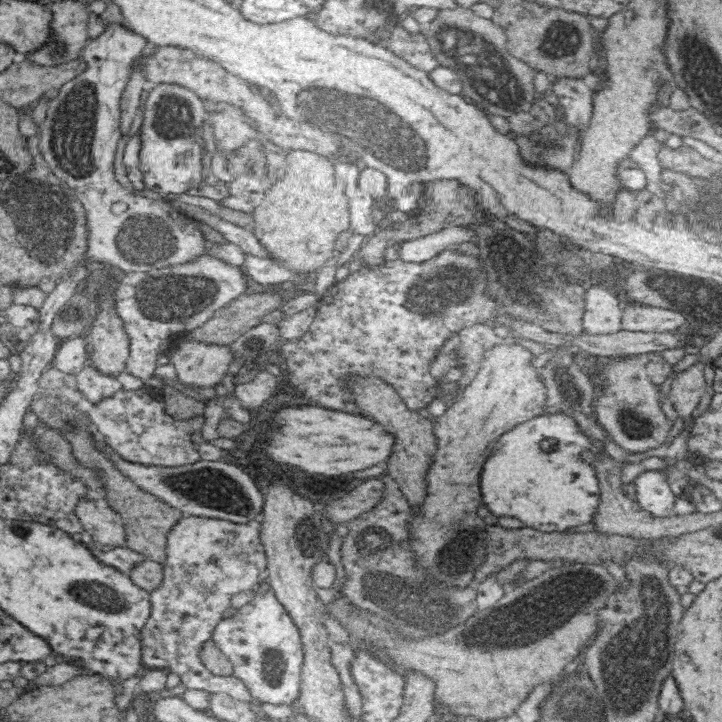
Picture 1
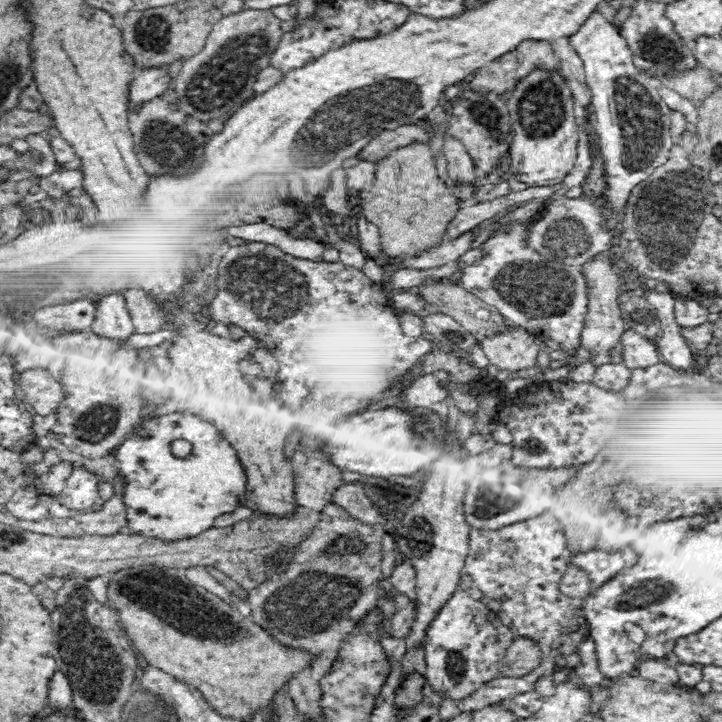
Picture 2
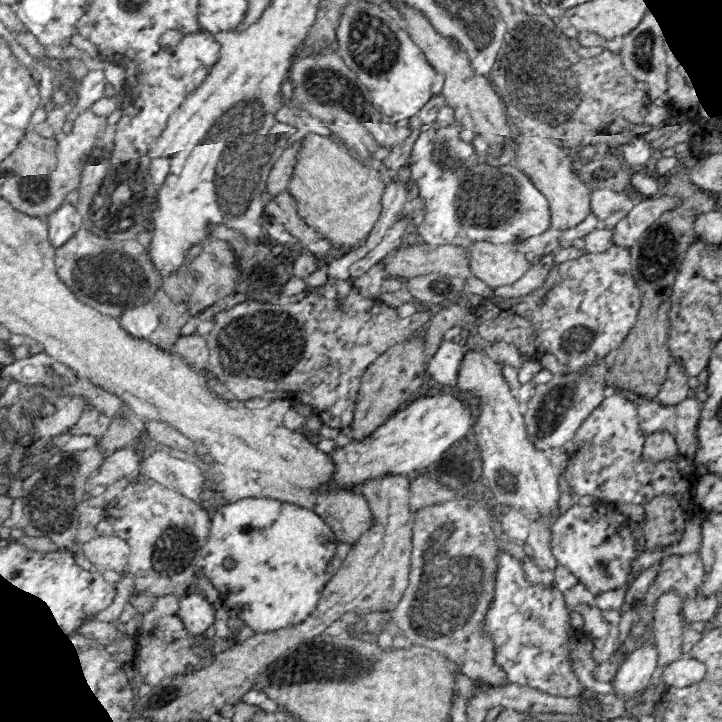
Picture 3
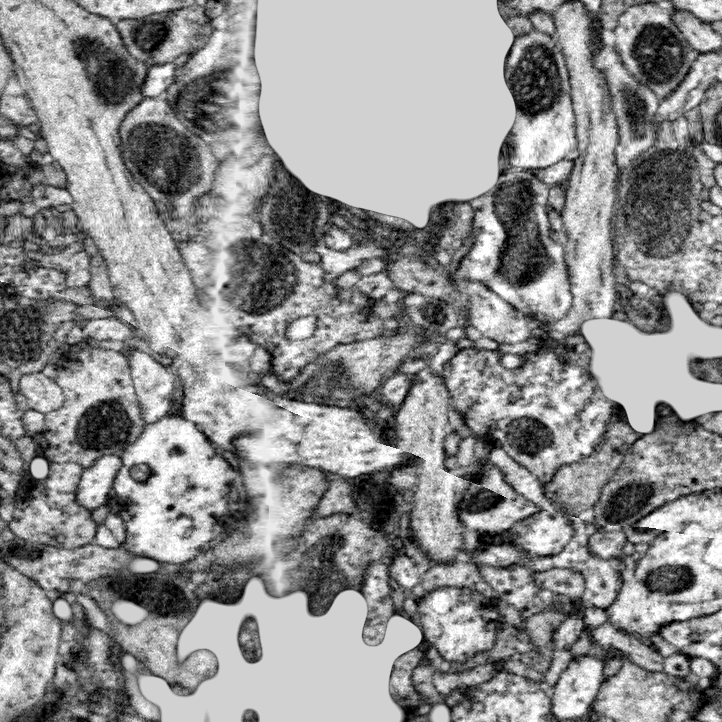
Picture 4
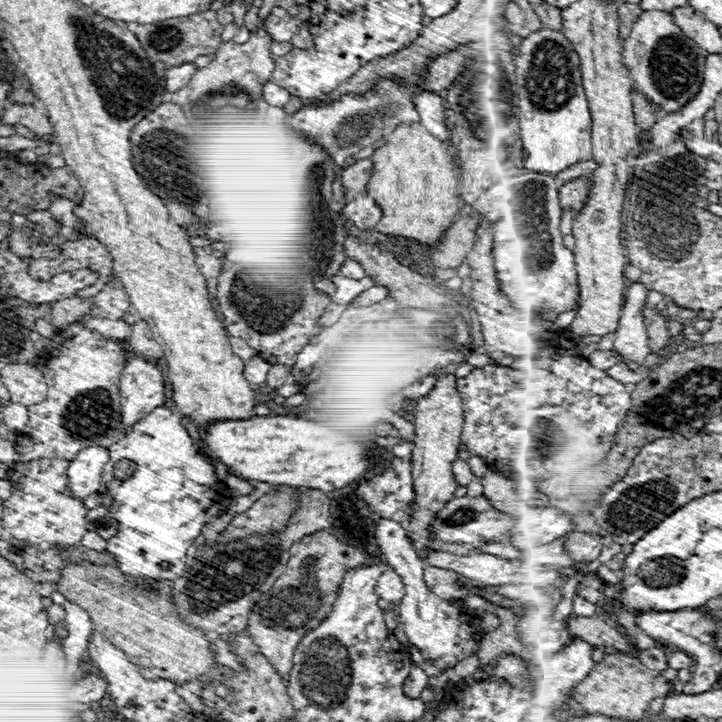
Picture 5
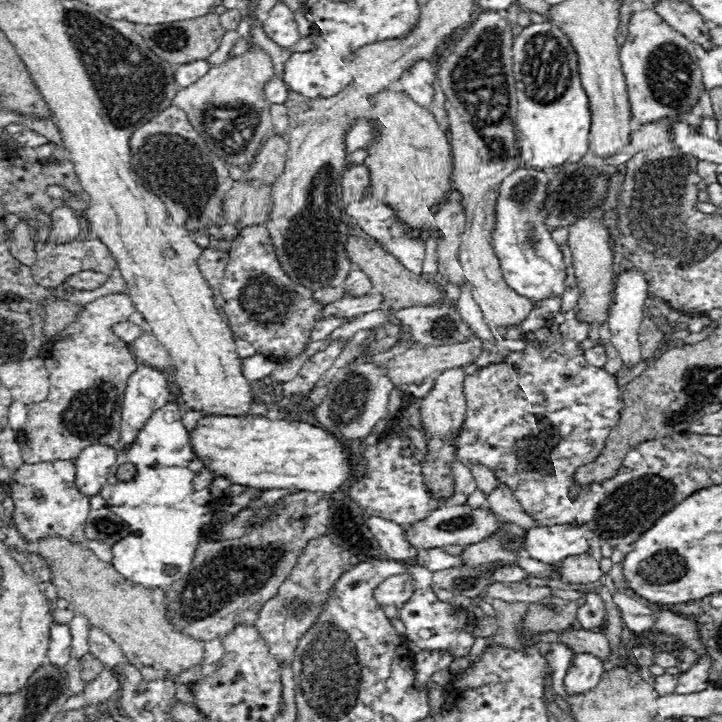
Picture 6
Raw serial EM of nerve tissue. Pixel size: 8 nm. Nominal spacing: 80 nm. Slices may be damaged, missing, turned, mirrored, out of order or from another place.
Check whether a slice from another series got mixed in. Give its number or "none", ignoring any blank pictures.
none

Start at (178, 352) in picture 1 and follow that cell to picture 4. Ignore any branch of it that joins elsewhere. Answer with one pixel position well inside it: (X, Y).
(497, 322)

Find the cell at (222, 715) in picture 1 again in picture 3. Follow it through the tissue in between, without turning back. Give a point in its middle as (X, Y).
(666, 625)

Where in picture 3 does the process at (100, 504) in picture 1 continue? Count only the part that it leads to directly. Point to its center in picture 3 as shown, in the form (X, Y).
(676, 388)

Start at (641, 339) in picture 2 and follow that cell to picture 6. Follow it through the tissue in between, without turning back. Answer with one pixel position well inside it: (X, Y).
(632, 291)

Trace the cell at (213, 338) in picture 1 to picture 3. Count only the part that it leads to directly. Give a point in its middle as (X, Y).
(407, 263)

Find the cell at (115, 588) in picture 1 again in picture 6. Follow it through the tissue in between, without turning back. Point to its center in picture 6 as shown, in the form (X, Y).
(719, 540)

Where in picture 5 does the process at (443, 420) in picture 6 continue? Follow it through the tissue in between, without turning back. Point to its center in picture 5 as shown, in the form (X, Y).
(438, 437)

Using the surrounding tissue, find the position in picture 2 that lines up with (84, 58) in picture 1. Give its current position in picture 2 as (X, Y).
(629, 55)

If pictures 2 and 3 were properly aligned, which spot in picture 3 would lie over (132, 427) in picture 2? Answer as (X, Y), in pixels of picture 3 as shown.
(207, 538)

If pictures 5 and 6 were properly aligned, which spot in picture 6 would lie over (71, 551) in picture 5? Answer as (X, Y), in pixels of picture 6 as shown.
(75, 552)

